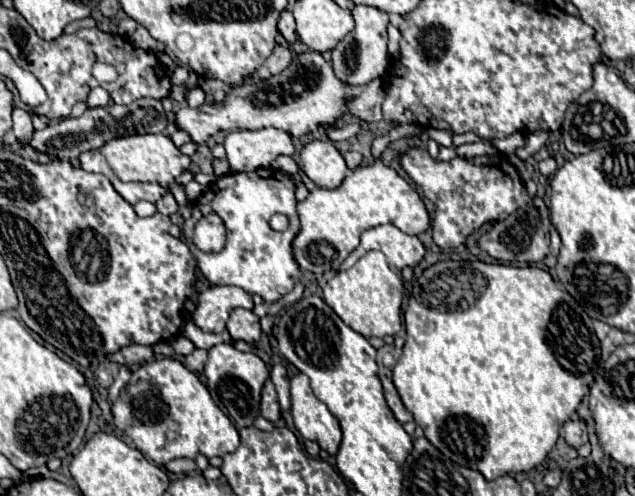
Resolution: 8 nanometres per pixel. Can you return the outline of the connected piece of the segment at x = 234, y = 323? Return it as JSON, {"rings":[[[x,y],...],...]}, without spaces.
{"rings":[[[236,309],[236,311],[230,313],[228,333],[232,335],[232,339],[246,341],[250,345],[258,343],[260,337],[262,337],[258,317],[252,311],[244,311],[244,309]]]}

